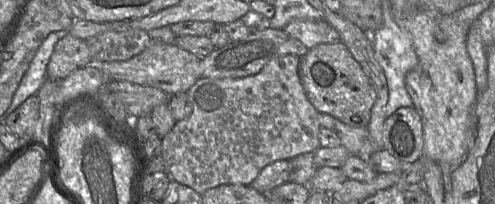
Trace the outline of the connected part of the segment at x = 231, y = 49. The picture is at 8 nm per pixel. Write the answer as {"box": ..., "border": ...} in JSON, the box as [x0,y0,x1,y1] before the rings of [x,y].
{"box":[201,27,308,79],"border":[[[268,27],[262,31],[251,32],[242,40],[230,42],[222,48],[215,48],[201,61],[201,77],[221,79],[256,75],[274,57],[283,55],[303,57],[308,50],[298,39],[284,30]]]}

